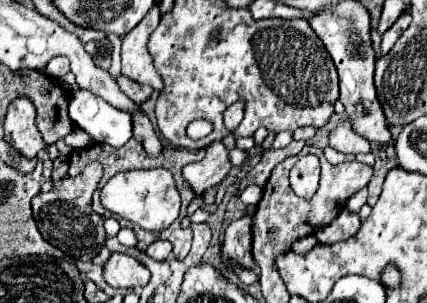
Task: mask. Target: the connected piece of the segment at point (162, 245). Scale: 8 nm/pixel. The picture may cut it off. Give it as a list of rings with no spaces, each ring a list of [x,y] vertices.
[[[157,239],[157,241],[153,241],[149,247],[147,247],[147,255],[149,257],[153,257],[153,259],[167,259],[169,255],[171,255],[171,249],[173,249],[173,245],[167,241],[167,239]]]

